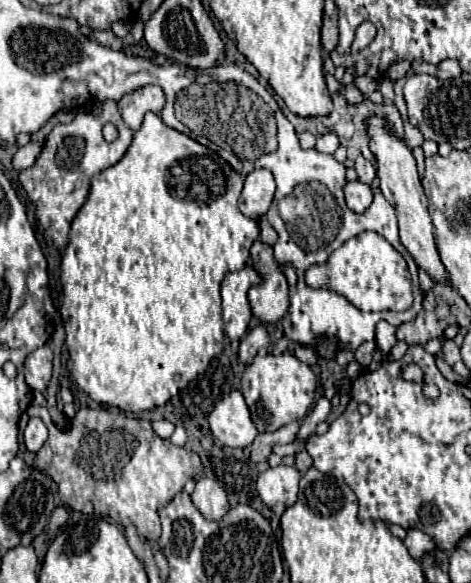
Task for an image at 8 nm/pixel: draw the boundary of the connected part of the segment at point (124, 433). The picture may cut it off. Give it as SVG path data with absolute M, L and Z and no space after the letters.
M30 407L30 413L38 413L42 419L46 419L46 427L50 431L46 443L36 455L36 467L44 469L58 485L60 501L74 511L82 513L100 513L108 517L116 517L120 525L134 525L142 537L148 541L156 541L160 537L160 519L158 509L164 507L174 499L176 493L180 493L188 479L202 475L202 461L194 451L186 451L184 447L172 445L170 439L160 439L148 419L138 417L126 417L122 411L116 409L80 409L76 417L72 419L72 427L68 431L58 429L46 407Z

